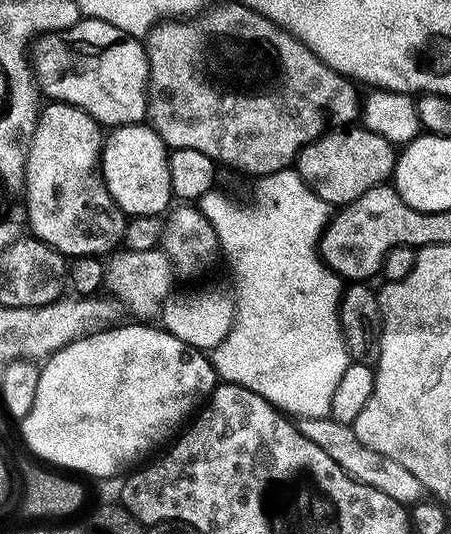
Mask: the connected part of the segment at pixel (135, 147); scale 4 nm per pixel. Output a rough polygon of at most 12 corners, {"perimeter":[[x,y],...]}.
{"perimeter":[[151,124],[119,125],[99,168],[129,217],[164,214],[169,149]]}

